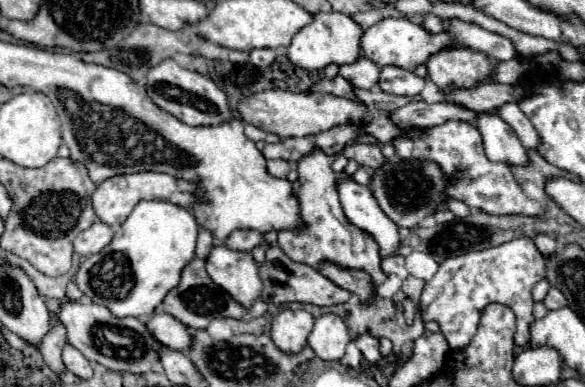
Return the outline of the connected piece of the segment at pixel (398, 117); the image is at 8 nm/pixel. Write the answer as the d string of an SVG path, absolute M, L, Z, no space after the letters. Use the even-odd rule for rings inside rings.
M416 101L416 103L408 103L402 109L398 109L396 113L392 113L392 123L398 129L428 129L434 125L442 125L444 121L450 119L458 119L458 121L470 121L474 123L476 113L470 109L464 109L460 105L452 105L452 103L434 103L428 105L424 101Z

